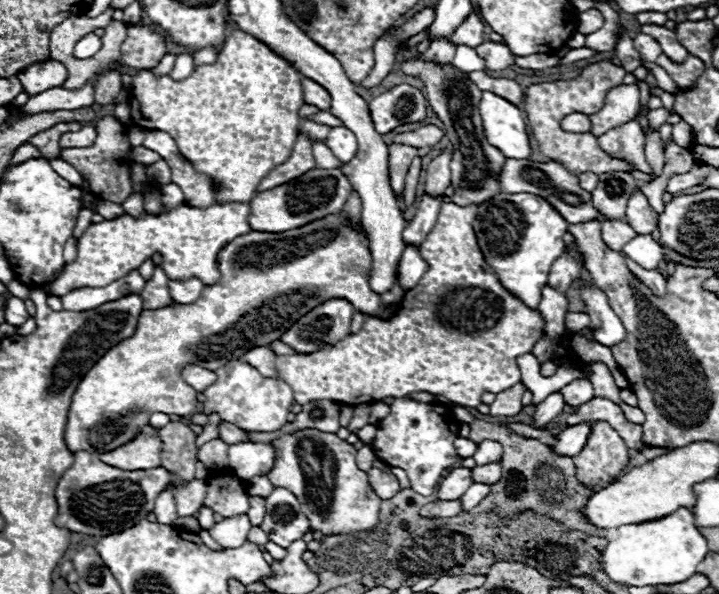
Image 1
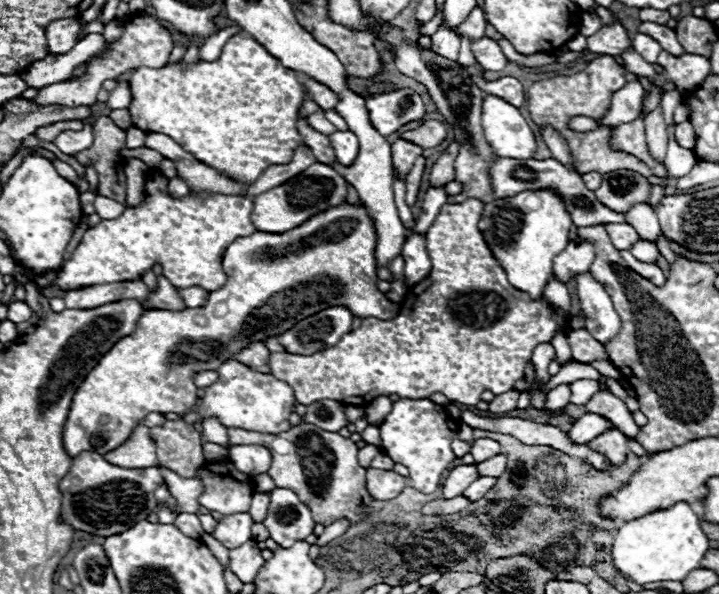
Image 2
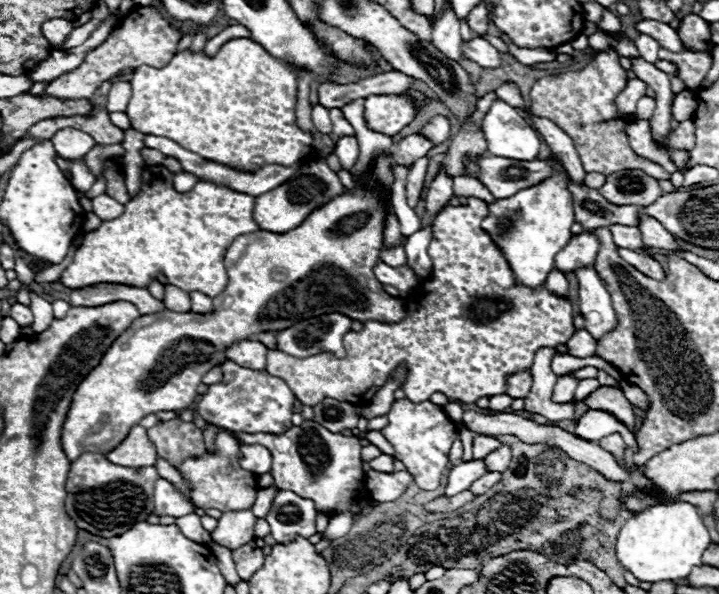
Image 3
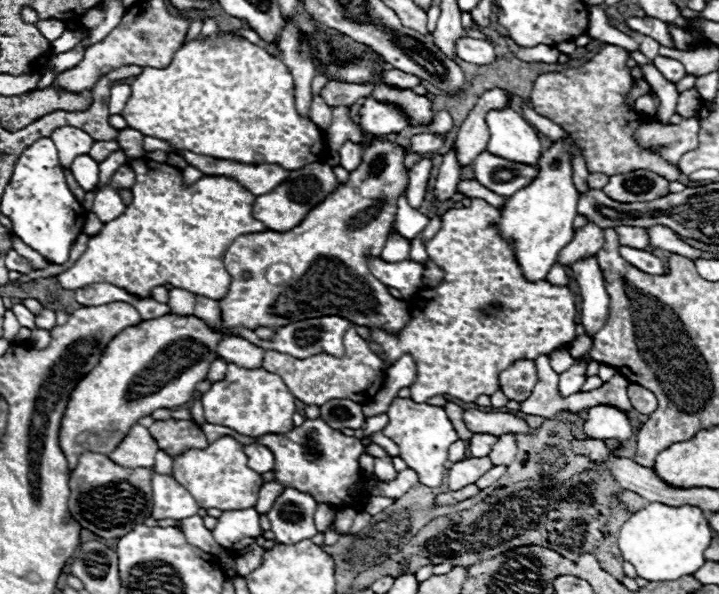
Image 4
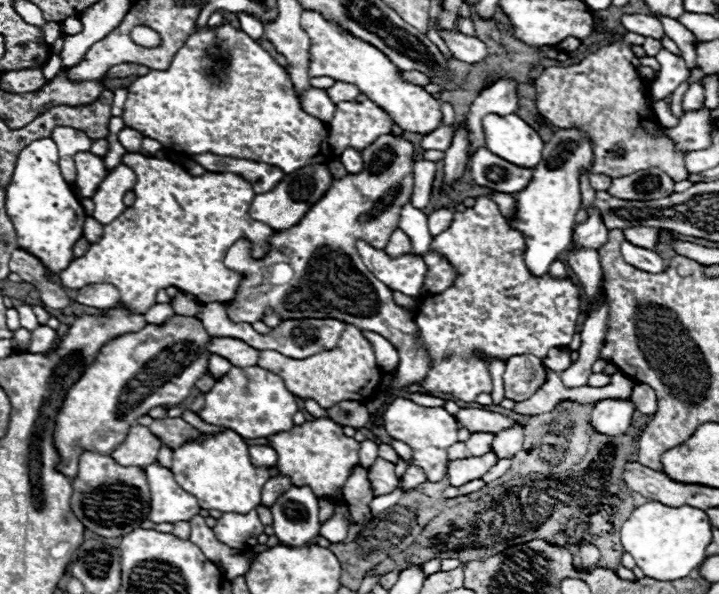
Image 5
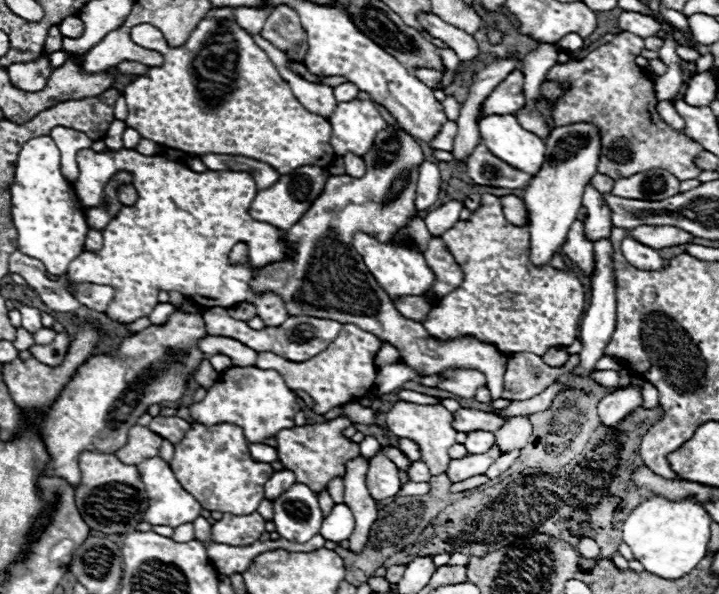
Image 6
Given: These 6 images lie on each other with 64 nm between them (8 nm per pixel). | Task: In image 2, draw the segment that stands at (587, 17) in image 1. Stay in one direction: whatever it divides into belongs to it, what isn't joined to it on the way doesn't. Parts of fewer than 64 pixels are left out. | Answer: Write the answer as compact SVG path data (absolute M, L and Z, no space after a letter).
M588 12L582 14L582 28L580 28L582 36L592 36L600 26L602 26L602 20L598 14L588 14Z

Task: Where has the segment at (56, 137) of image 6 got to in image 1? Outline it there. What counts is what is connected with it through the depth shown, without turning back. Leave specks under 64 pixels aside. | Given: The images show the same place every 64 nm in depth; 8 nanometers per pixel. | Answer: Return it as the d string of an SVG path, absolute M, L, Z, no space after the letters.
M84 124L78 132L66 132L60 138L60 148L88 148L94 144L96 130L90 124Z

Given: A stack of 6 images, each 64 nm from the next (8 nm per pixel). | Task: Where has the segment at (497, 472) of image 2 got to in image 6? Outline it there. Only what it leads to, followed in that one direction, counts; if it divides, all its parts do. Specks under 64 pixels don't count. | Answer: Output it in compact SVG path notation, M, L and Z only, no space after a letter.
M524 416L508 418L508 422L496 432L496 444L502 448L502 454L512 452L514 448L524 448L532 434L532 424Z

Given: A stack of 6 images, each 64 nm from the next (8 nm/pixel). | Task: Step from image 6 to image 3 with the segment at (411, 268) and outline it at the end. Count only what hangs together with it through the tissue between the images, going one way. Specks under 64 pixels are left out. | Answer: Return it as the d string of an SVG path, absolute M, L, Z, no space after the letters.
M378 262L378 264L374 266L374 274L376 274L376 278L378 278L382 284L390 284L390 286L398 288L402 296L408 294L408 292L418 284L418 278L414 276L414 272L412 272L408 266L390 268L388 264Z

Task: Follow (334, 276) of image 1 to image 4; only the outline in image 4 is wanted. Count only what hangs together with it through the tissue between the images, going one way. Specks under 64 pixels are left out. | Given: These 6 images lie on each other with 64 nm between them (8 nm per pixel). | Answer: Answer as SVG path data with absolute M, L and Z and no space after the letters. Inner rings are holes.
M376 142L376 144L372 144L370 148L364 150L362 164L358 166L358 170L350 172L350 180L346 184L340 184L338 192L332 192L322 204L318 204L318 208L312 208L308 212L306 220L302 220L302 224L298 224L298 228L292 228L290 232L270 232L268 230L268 232L256 232L256 234L250 234L250 236L238 236L234 240L234 244L230 244L230 248L224 254L224 264L226 264L226 270L230 272L230 276L232 276L232 282L230 282L230 290L226 292L226 296L222 300L218 300L218 306L222 310L222 328L230 328L230 330L240 328L240 326L248 328L248 330L256 330L258 326L282 328L286 324L306 320L306 318L342 316L342 318L346 318L354 324L360 324L360 326L380 326L380 328L390 330L390 332L400 330L406 324L406 320L410 318L408 306L406 306L406 302L392 298L388 288L372 276L372 272L368 270L368 260L370 260L370 256L380 256L380 252L386 244L386 238L388 238L388 234L394 226L394 220L396 220L396 198L406 190L406 182L408 182L408 172L404 170L404 150L402 150L402 146L396 146L396 144L390 144L390 142ZM164 314L160 318L142 320L134 328L126 328L126 332L120 332L106 346L106 352L102 352L100 364L78 382L78 388L74 388L68 400L68 408L60 424L60 448L66 454L68 468L70 470L76 468L78 456L82 452L90 450L98 454L110 454L124 440L128 430L140 418L152 414L154 410L158 408L174 410L190 402L196 392L196 384L206 378L210 364L216 358L220 358L216 352L218 344L228 336L230 336L228 332L214 332L204 320L198 320L198 316L178 316L178 314Z

